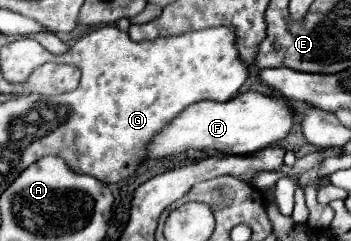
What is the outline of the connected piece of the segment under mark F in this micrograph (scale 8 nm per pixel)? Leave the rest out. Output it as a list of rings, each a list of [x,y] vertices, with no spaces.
[[[244,92],[228,102],[196,102],[182,110],[176,120],[170,120],[146,148],[144,160],[158,160],[178,156],[190,148],[196,152],[220,152],[220,154],[252,154],[278,140],[282,140],[292,128],[292,106],[282,98],[270,98],[258,92]]]

